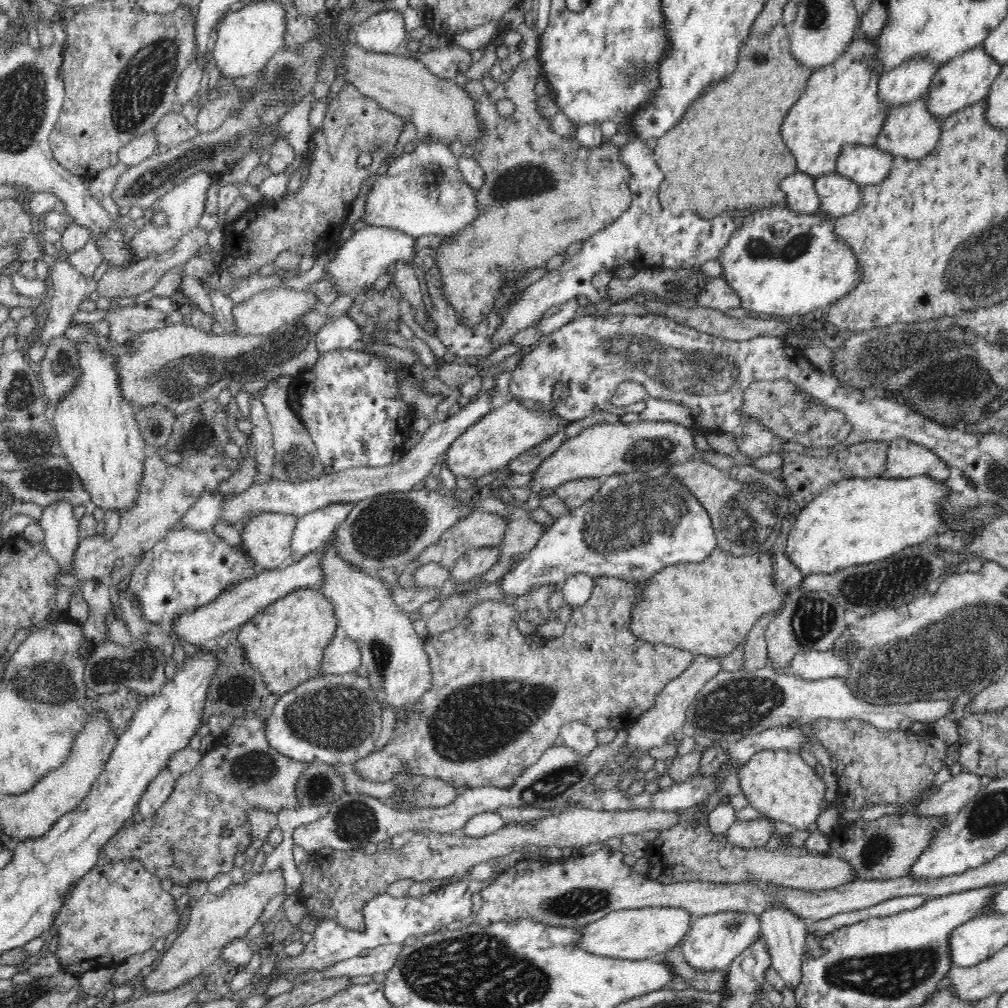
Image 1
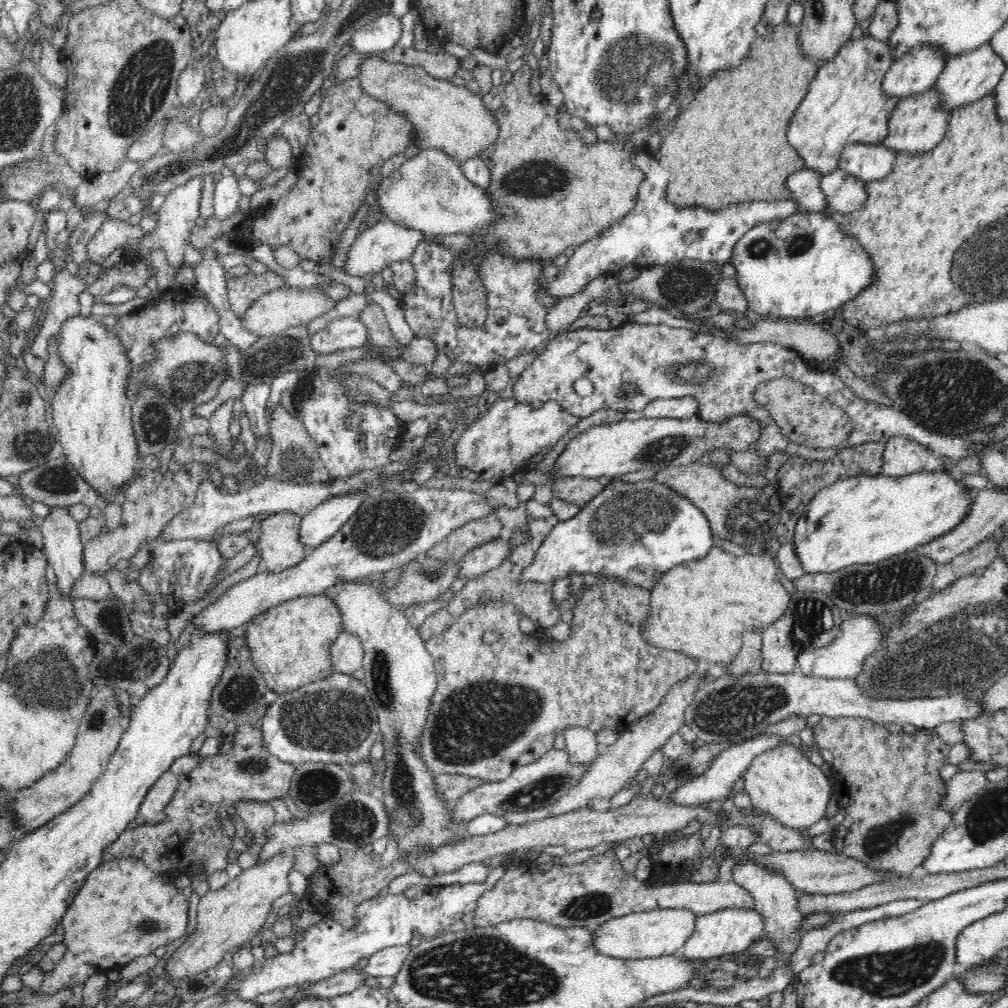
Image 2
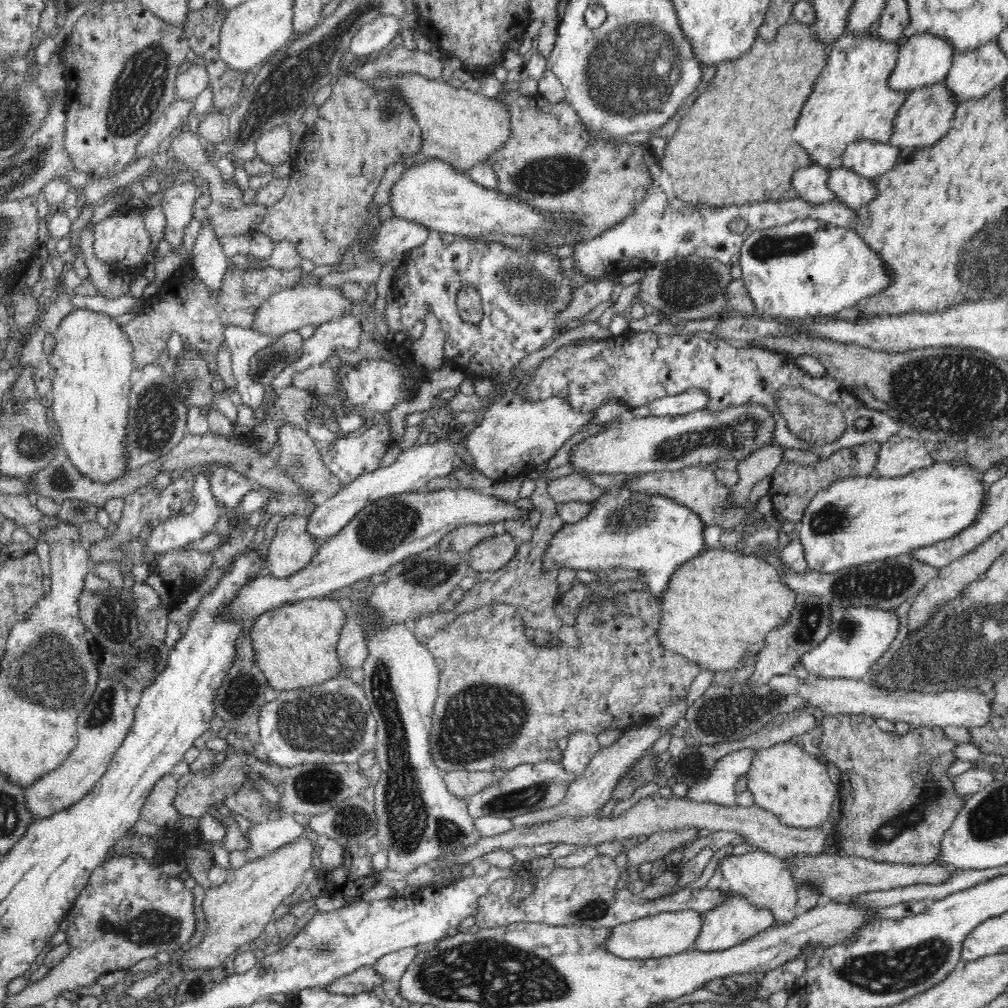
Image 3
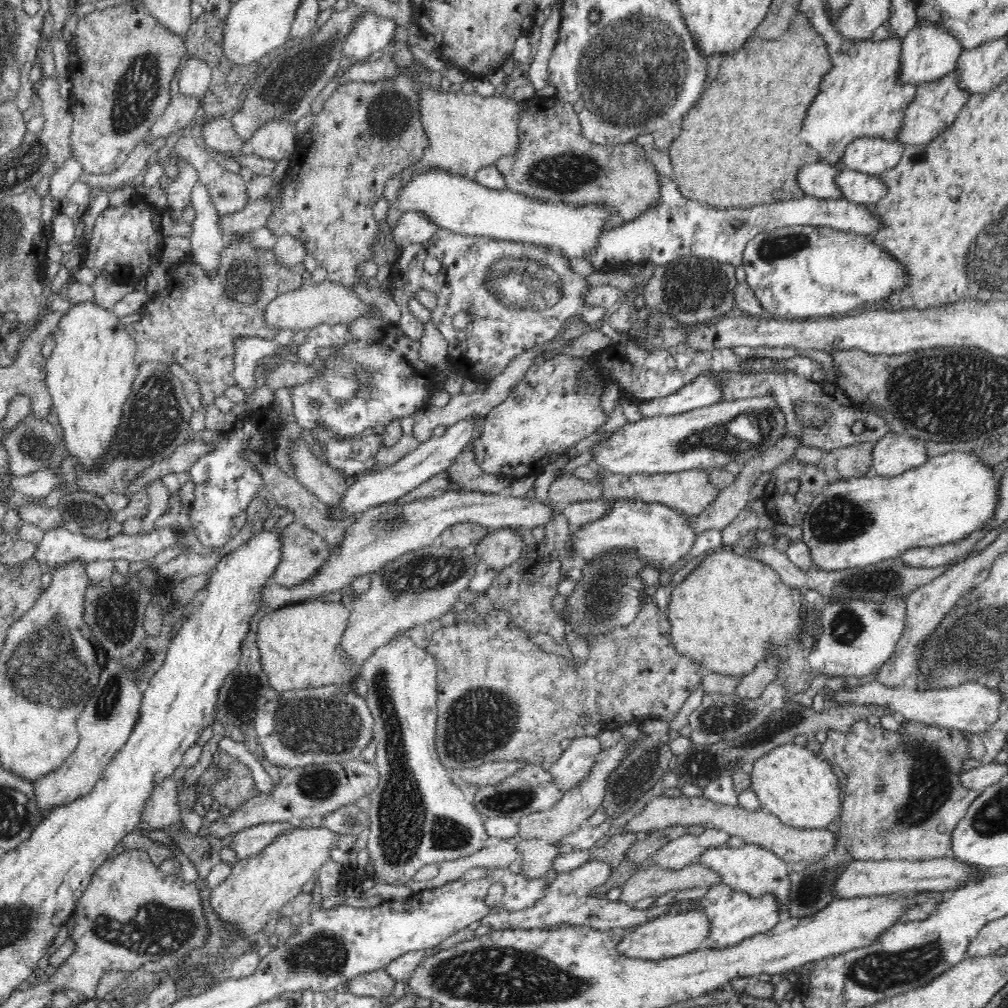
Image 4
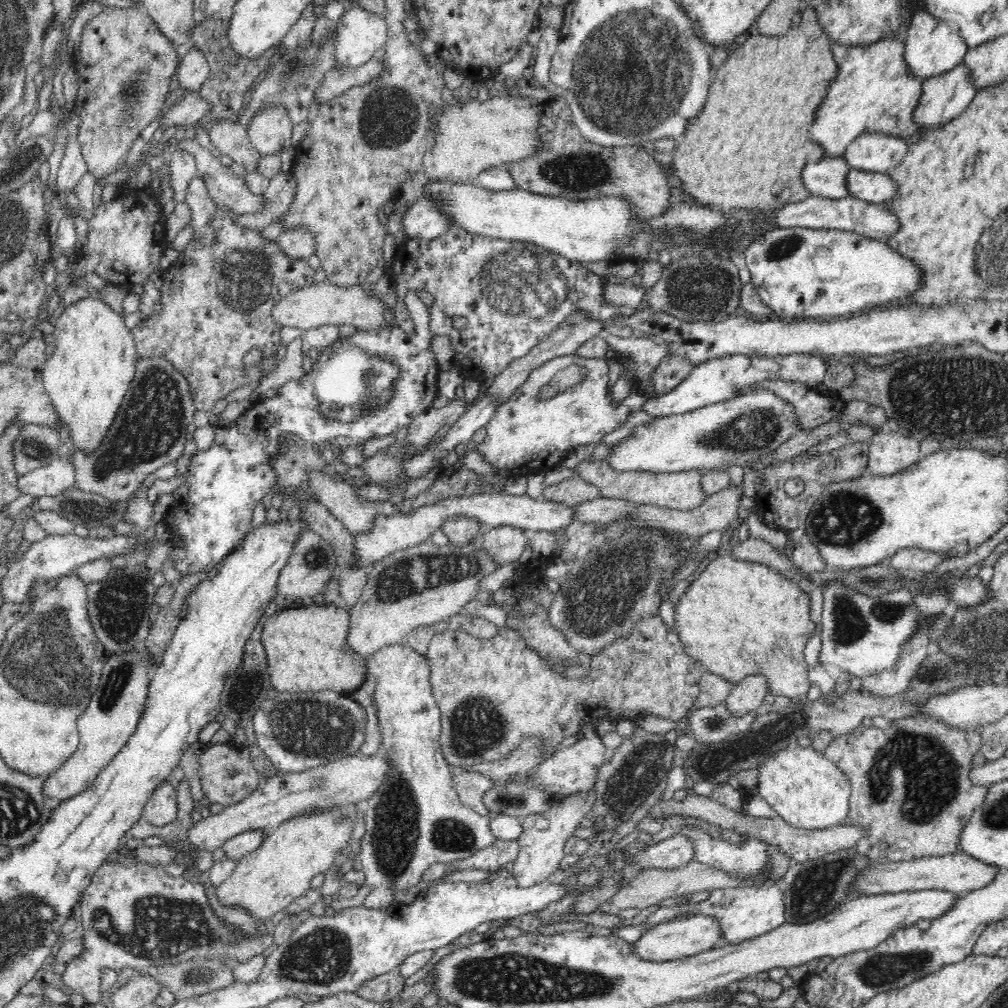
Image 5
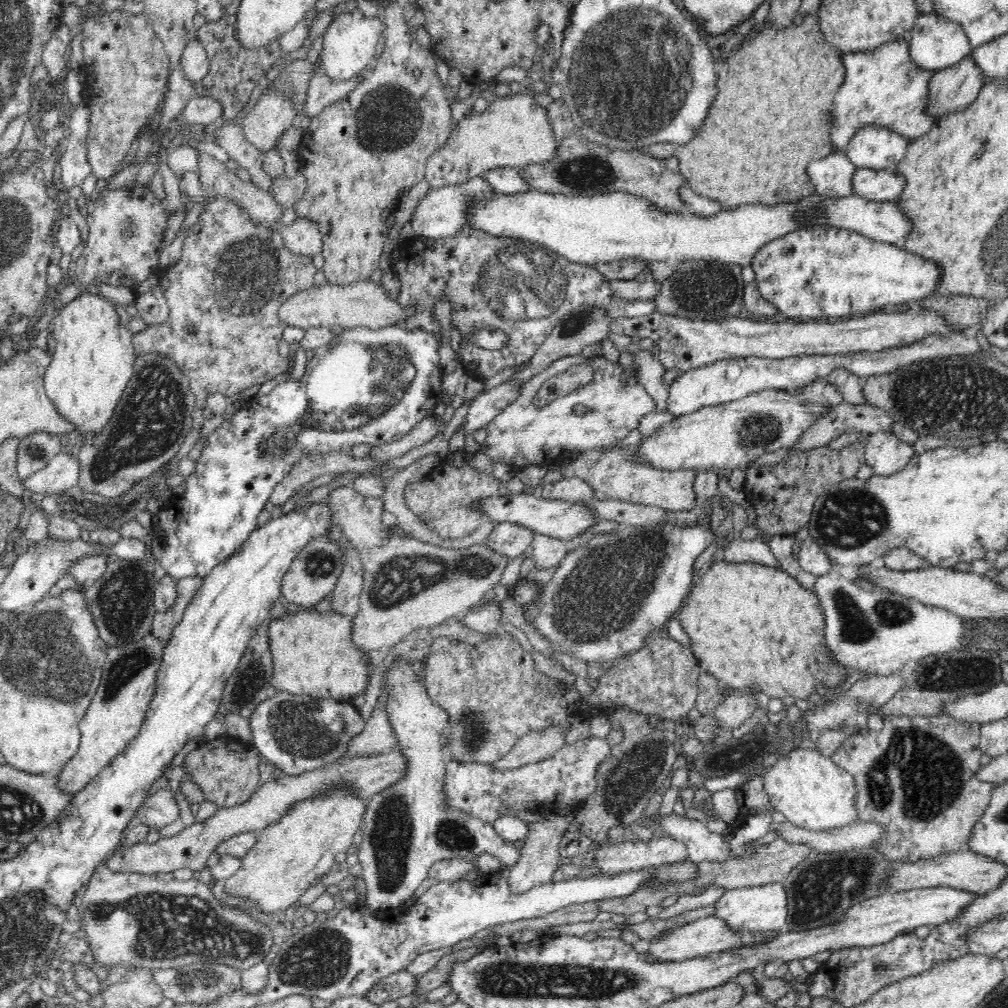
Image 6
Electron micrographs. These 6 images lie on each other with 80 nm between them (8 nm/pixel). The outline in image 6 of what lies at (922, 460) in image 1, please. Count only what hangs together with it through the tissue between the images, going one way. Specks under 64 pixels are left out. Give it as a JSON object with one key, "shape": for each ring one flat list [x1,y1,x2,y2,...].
{"shape":[[879,431,869,435,867,438,865,443,865,462,872,467,873,474,887,477,900,472,911,461,911,458,916,454,912,447,910,444,898,440,890,431]]}

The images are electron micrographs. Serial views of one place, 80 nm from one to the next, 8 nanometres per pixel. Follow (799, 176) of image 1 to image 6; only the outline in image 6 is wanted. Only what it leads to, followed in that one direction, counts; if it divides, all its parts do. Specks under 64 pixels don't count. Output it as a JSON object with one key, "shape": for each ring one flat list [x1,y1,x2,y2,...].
{"shape":[[836,151,830,155,814,160,810,162,808,166,808,176,810,176,810,181,814,188,814,193,820,194,824,198,845,198,851,195,855,195,852,185,852,177,854,175,856,168,848,159,845,151]]}

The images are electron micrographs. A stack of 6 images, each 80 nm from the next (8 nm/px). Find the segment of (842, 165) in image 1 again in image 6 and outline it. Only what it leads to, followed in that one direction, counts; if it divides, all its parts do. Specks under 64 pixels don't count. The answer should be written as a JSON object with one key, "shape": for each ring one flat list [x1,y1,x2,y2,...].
{"shape":[[860,127,845,154,856,169,894,170,907,154,909,138,886,127]]}

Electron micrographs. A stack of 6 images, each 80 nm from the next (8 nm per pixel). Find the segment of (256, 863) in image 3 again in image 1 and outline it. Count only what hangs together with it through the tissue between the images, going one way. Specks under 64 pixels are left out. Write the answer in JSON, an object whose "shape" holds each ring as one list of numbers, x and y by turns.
{"shape":[[282,869,248,873,244,882,232,883,220,894,206,892,196,899,195,905,189,913,190,922,180,930,177,939,163,954,162,960,153,971,148,972,143,980,147,993,163,993,171,991,188,983,210,967,216,967,222,948,236,940,246,938,246,934,254,924,259,922,260,914,268,901,278,894,284,893,285,880]]}

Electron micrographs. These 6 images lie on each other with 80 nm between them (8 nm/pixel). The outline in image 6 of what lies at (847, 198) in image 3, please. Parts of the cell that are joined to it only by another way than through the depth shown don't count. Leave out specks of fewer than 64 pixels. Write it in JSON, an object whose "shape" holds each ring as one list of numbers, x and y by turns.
{"shape":[[856,169,852,177,855,195,874,202,896,202,905,188,905,178,894,170]]}

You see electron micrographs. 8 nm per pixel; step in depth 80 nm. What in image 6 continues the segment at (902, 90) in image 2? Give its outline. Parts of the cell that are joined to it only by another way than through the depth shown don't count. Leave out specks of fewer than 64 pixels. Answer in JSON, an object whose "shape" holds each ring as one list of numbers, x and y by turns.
{"shape":[[921,13,916,18,916,24,909,33,909,53,912,61,920,69,936,72,954,66,963,58,966,58,972,50,968,36,962,29,962,25,938,14]]}

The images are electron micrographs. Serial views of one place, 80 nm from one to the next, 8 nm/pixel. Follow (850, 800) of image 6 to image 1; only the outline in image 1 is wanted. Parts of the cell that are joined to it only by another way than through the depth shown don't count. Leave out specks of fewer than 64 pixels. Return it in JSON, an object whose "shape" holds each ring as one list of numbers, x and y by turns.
{"shape":[[786,749,762,750,738,768,738,777,749,805,766,818,804,830,814,824,822,812,826,786,814,767,806,764,798,753]]}

